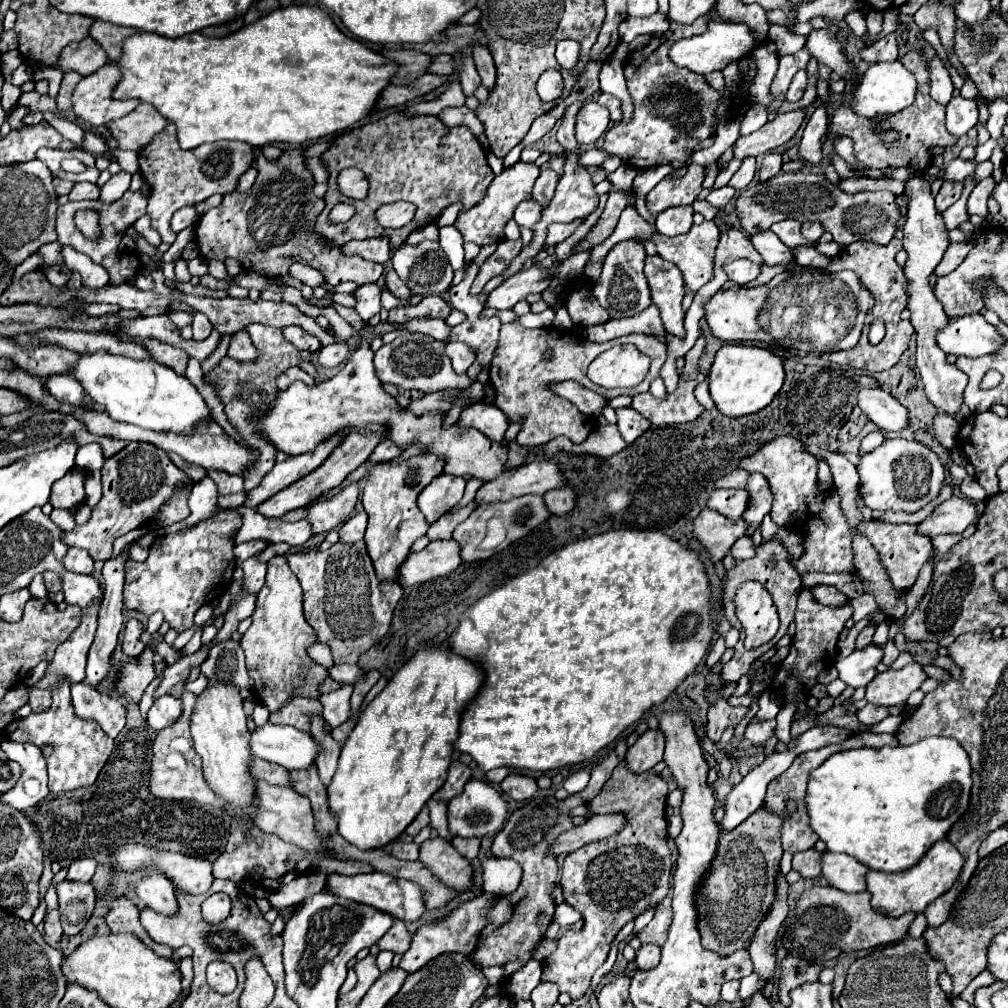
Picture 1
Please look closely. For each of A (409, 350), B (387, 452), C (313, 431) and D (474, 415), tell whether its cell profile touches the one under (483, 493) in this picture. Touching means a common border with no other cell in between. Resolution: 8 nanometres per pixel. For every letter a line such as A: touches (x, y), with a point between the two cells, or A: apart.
A: apart
B: apart
C: touches (502, 475)
D: apart

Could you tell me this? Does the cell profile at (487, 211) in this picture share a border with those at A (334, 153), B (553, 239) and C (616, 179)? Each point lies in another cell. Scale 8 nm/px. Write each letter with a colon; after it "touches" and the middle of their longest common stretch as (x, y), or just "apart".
A: touches (481, 199)
B: apart
C: apart

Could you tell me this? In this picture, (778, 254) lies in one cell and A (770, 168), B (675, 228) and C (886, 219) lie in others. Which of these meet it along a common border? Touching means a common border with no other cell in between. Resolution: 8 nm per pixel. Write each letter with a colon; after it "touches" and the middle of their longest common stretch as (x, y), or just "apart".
A: apart
B: apart
C: touches (759, 232)

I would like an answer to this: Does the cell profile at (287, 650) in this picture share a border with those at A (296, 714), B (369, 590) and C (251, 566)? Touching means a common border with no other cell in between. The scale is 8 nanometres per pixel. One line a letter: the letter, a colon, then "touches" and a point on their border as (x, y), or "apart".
A: touches (292, 698)
B: touches (302, 597)
C: touches (264, 579)

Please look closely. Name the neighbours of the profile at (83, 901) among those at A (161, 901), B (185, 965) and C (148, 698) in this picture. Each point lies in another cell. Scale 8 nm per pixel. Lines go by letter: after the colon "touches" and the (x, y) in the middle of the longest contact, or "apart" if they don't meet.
A: apart
B: apart
C: apart

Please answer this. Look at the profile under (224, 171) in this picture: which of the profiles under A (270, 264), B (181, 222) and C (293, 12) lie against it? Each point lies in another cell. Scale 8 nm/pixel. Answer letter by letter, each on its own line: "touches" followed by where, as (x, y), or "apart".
A: touches (251, 156)
B: touches (174, 214)
C: touches (205, 143)

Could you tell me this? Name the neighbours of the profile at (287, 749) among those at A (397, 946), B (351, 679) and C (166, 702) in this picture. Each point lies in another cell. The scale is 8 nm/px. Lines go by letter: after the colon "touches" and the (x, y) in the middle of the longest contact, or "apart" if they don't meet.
A: apart
B: apart
C: apart

